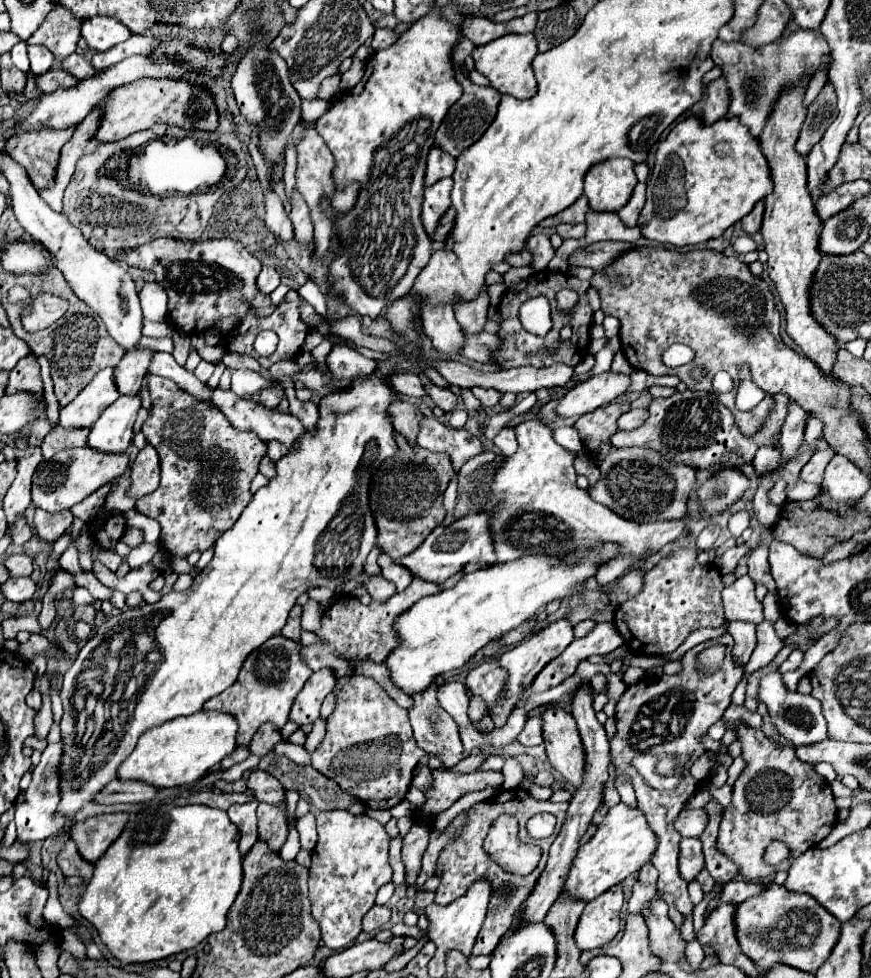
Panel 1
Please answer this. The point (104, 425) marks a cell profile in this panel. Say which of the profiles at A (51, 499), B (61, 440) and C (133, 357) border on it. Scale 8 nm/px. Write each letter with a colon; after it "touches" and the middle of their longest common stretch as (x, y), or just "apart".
A: touches (102, 451)
B: touches (87, 436)
C: touches (129, 394)

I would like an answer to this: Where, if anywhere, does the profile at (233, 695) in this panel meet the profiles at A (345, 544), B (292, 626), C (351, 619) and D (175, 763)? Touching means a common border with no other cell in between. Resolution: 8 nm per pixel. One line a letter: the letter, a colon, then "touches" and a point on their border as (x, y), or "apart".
A: touches (241, 669)
B: touches (289, 638)
C: touches (305, 661)
D: touches (227, 713)

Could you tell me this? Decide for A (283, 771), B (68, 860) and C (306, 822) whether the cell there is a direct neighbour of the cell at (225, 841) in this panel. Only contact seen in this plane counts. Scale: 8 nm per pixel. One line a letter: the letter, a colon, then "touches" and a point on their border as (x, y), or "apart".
A: apart
B: touches (92, 875)
C: apart

